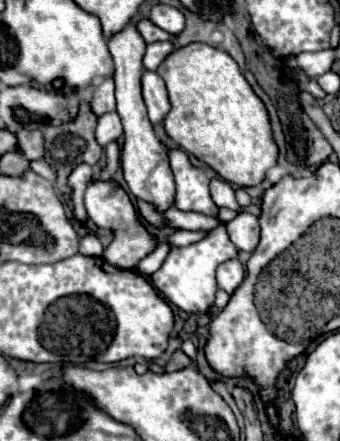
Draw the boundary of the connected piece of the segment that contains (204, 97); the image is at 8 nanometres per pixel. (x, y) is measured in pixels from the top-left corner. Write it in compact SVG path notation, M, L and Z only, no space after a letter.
M192 42L182 46L158 66L168 86L172 110L164 120L166 134L188 154L206 162L226 182L258 186L268 168L278 162L278 146L264 102L246 82L236 60L214 46Z

